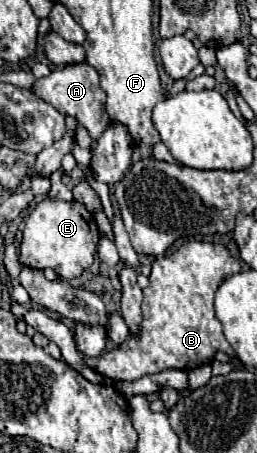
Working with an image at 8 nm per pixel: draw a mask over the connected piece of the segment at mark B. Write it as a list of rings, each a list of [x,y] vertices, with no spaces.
[[[187,241],[169,255],[153,261],[149,287],[143,289],[143,321],[139,335],[129,335],[121,347],[103,353],[97,371],[115,381],[135,381],[165,369],[195,369],[209,363],[217,351],[235,355],[213,311],[213,297],[223,279],[241,271],[237,259],[221,243]]]

